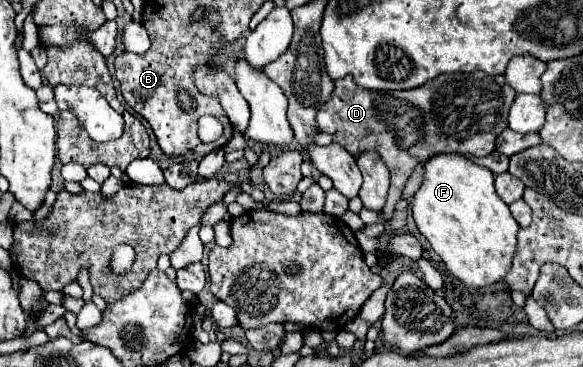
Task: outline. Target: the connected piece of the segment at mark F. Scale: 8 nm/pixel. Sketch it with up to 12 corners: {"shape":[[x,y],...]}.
{"shape":[[434,155],[418,231],[468,287],[502,281],[518,223],[494,173]]}

